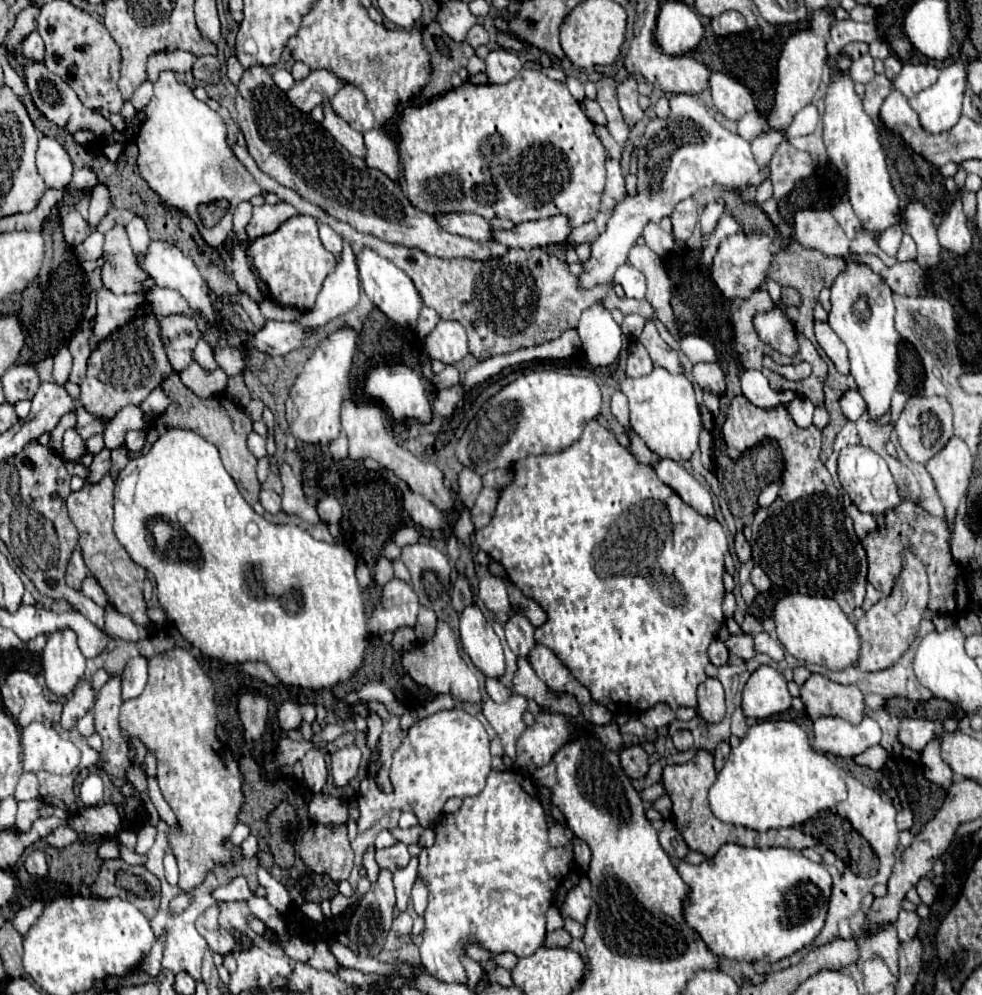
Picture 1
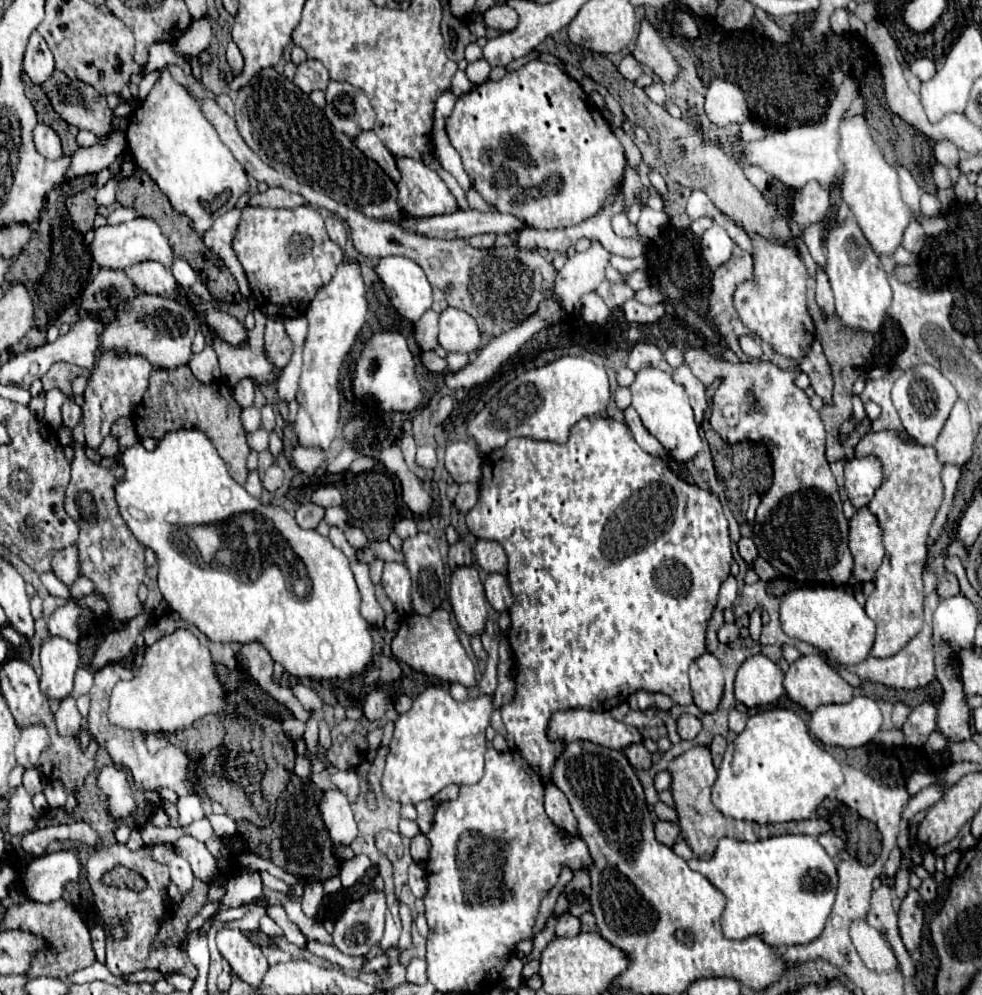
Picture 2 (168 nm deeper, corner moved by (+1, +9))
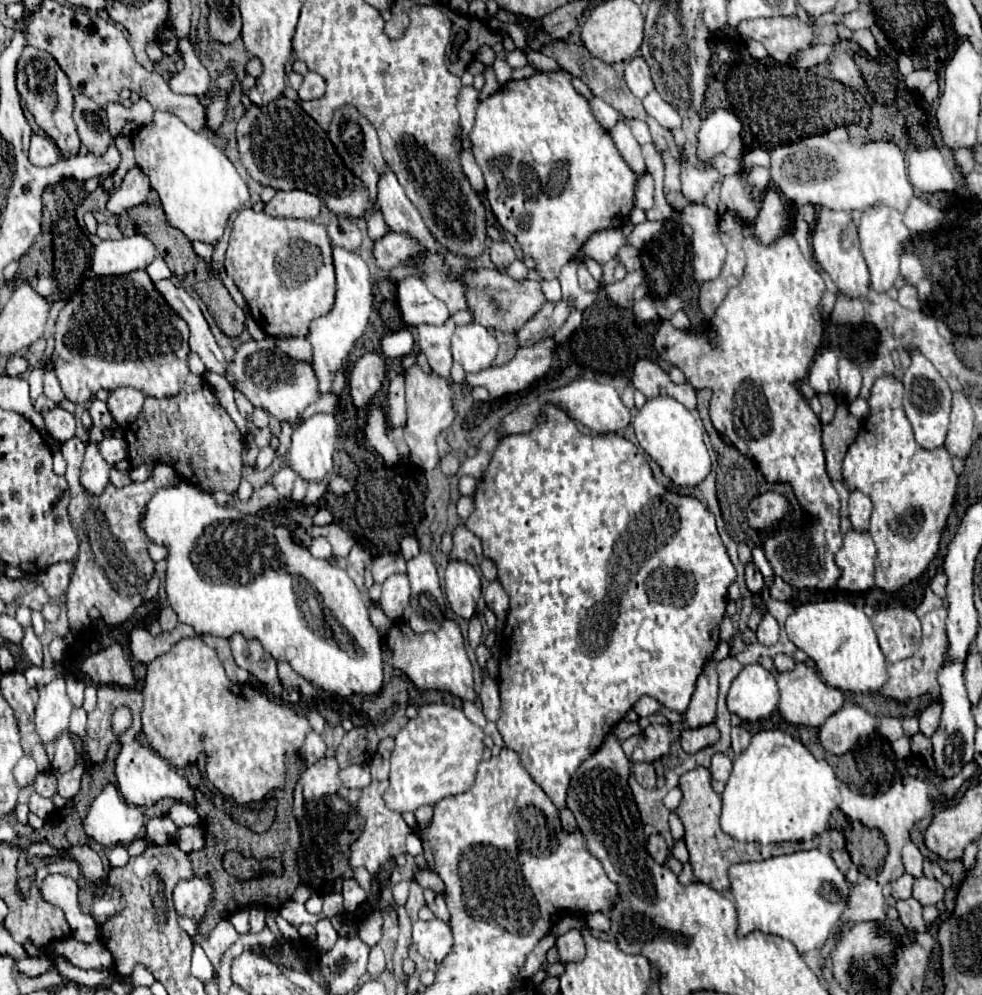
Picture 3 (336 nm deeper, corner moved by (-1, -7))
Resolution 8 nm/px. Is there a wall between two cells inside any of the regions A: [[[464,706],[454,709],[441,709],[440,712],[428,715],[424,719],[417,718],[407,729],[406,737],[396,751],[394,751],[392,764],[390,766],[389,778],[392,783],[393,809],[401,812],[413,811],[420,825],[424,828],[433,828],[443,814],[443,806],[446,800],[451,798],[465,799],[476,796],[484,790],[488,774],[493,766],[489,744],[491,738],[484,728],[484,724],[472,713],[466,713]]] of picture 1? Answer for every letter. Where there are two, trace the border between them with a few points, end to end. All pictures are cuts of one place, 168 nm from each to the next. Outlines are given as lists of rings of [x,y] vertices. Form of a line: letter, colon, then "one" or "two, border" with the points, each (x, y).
A: one

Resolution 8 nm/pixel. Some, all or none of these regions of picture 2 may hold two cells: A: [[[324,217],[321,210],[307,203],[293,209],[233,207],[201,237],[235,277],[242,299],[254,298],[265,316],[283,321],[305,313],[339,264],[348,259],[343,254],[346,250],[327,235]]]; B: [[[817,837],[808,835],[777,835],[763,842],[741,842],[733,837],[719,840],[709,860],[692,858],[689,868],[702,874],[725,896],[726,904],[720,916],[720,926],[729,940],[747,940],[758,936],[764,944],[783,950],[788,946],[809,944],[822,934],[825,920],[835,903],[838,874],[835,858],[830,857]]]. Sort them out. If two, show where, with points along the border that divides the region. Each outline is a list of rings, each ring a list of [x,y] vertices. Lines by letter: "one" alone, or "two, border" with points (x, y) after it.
A: two, border (242, 210), (236, 233), (232, 239), (232, 248), (242, 265), (252, 296)
B: one

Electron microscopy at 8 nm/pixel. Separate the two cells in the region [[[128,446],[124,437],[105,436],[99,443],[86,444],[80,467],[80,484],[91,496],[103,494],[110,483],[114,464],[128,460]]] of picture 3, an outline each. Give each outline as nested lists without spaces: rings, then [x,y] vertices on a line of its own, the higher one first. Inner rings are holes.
[[[105,436],[98,443],[98,451],[101,457],[114,467],[114,464],[123,460],[128,460],[128,446],[124,437],[121,436]]]
[[[98,443],[86,444],[86,451],[80,467],[80,484],[91,496],[103,494],[110,483],[110,470],[107,462],[98,451]]]

